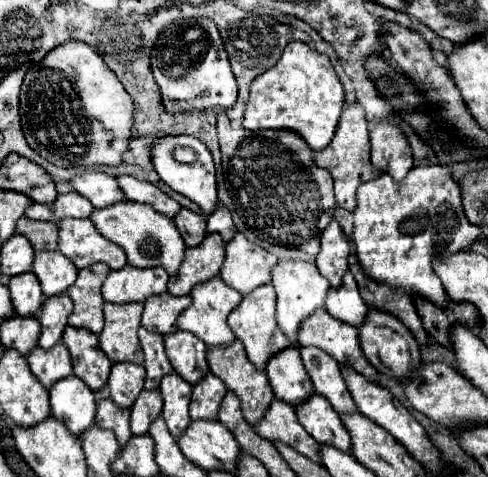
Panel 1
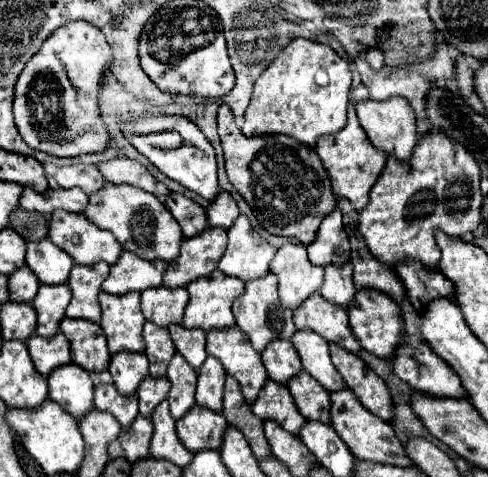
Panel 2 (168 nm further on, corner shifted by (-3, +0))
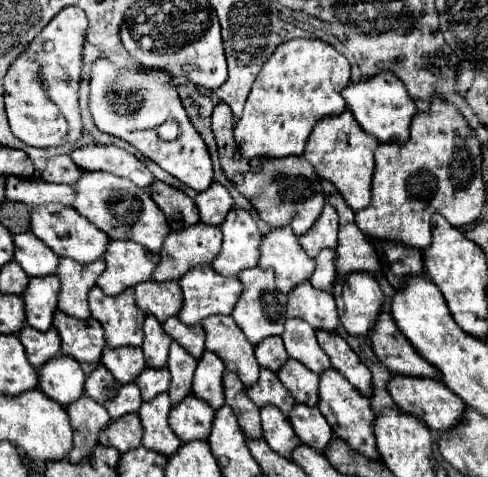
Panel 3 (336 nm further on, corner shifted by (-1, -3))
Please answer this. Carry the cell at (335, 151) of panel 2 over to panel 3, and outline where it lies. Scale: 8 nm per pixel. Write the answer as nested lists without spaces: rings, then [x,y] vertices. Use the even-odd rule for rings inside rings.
[[[350,111],[340,113],[338,117],[324,117],[312,129],[304,159],[310,161],[314,171],[336,185],[344,201],[352,211],[360,211],[370,205],[370,189],[372,189],[372,171],[374,171],[374,151],[378,147],[378,139],[374,135],[366,135],[358,121]]]

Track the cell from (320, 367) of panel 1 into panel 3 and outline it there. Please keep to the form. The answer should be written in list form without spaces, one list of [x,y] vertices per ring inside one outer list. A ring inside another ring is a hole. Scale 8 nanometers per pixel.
[[[286,319],[284,323],[284,347],[292,359],[298,359],[314,373],[322,373],[330,367],[328,355],[322,351],[322,347],[316,341],[316,331],[302,319]]]

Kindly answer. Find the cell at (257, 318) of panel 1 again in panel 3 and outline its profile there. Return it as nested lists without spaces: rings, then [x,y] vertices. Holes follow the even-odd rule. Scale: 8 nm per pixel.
[[[244,269],[238,273],[238,279],[244,285],[244,291],[232,311],[234,321],[238,327],[244,331],[246,339],[256,345],[258,341],[272,337],[272,335],[282,335],[284,331],[284,321],[286,321],[286,295],[282,295],[274,283],[274,271],[272,269]]]

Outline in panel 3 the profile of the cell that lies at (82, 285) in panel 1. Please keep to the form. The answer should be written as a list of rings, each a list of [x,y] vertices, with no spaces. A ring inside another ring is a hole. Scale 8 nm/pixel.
[[[62,259],[58,263],[56,275],[60,279],[60,293],[58,293],[58,309],[66,315],[88,319],[88,291],[96,285],[96,279],[104,271],[104,259],[94,263],[78,263],[74,259]]]

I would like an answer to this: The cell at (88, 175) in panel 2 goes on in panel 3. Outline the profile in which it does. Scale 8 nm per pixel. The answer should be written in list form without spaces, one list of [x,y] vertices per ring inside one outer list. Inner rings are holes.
[[[68,155],[48,159],[46,167],[40,171],[40,177],[46,179],[48,183],[64,183],[64,185],[74,185],[78,181],[78,175],[82,175],[82,169],[76,167]]]

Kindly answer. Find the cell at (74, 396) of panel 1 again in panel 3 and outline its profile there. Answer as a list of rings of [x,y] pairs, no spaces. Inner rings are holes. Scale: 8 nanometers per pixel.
[[[58,353],[38,369],[38,387],[60,405],[68,405],[84,395],[86,375],[78,361]]]

